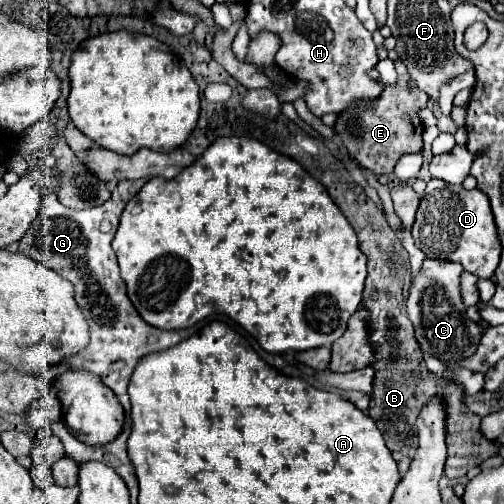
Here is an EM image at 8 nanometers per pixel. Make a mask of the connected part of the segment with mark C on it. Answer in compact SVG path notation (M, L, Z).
M426 258L420 272L414 276L410 286L410 296L406 302L408 318L416 330L416 342L422 352L442 360L442 362L462 362L470 358L478 350L478 342L482 338L482 330L476 322L466 316L466 306L460 296L460 274L462 266L446 260L430 260Z

